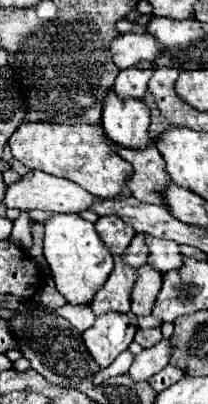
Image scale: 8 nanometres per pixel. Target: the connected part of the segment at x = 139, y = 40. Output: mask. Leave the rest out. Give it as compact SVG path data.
M136 33L118 35L118 39L114 39L110 43L110 53L112 53L114 65L120 71L134 67L142 59L148 59L154 65L154 59L160 51L162 51L160 43L154 37L150 37L148 33L144 33L144 35L136 35Z

